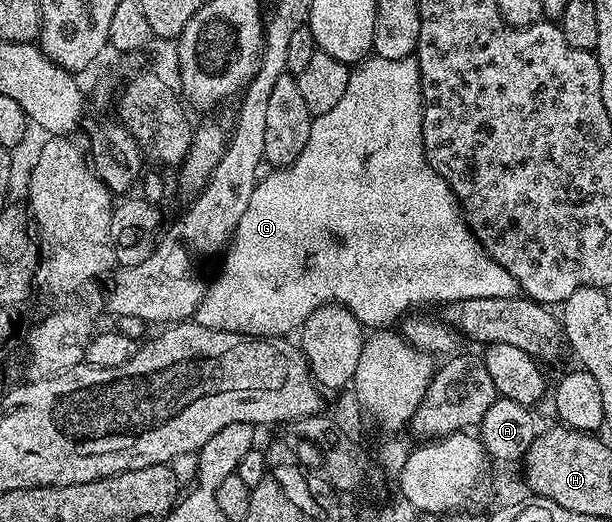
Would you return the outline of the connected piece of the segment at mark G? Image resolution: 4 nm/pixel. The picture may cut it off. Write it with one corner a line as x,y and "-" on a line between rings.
371,56
358,63
358,65
352,69
351,75
349,76
349,84
345,87
345,96
341,96
341,101
339,101
334,108
329,108
329,112
318,115
318,117
312,121
309,140
305,143
305,148
302,149
301,156
297,156
297,160
293,160
293,164
280,166
272,169
270,172
272,174
264,173
262,177
256,181
253,200
249,200
249,208
245,208
245,212
241,216
241,224
237,224
237,228
232,233
231,240
227,244
227,249
222,255
221,263
223,262
223,267
220,268
219,275
217,275
215,279
213,277
210,279
205,296
199,304
199,309
194,314
194,321
201,323
205,328
233,330
241,334
254,334
256,336
291,336
291,333
294,335
296,331
302,327
303,321
305,321
314,310
321,308
327,302
338,302
340,306
349,308
357,321
363,323
364,327
371,328
371,326
387,326
390,322
395,321
395,323
398,323
412,308
422,307
419,306
422,302
439,302
438,304
446,304
448,302
456,302
457,300
480,298
481,296
505,296
506,298
514,298
520,293
517,280
513,280
513,276
509,276
509,272
505,272
505,268
501,268
501,264
497,264
493,261
486,250
484,250
482,244
475,240
475,235
472,234
471,227
467,225
467,219
463,217
459,199
455,197
447,181
432,168
429,164
429,160
425,156
425,148
423,147
423,89
421,88
421,76
419,75
419,61
413,56
402,58
401,60
385,60
378,56

